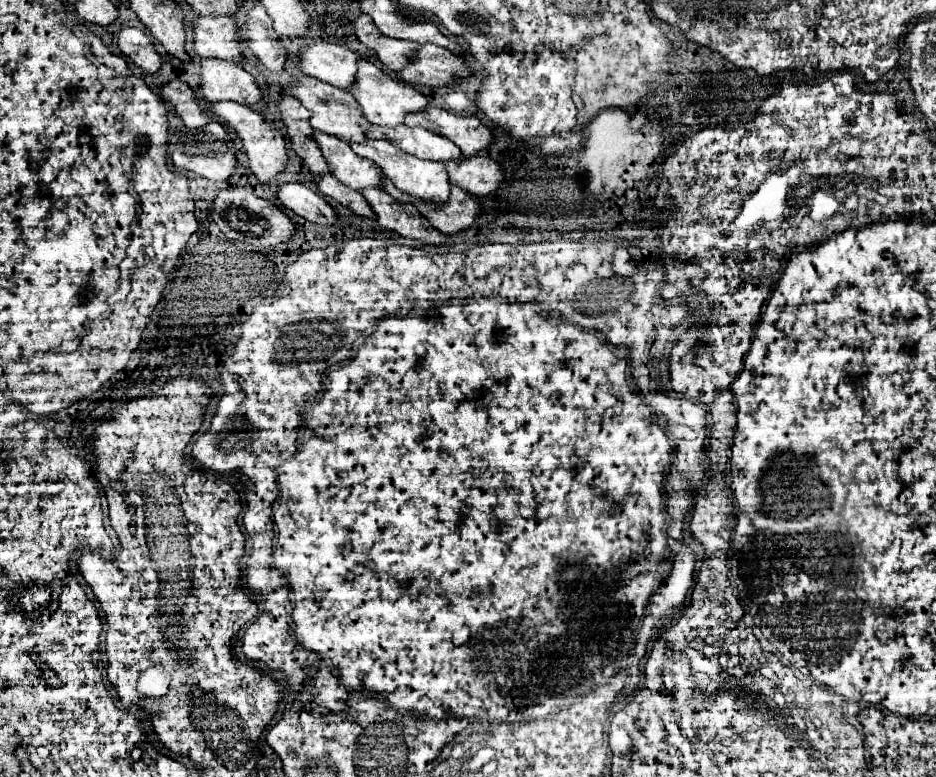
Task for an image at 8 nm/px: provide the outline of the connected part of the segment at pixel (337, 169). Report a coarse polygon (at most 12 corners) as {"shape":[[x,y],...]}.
{"shape":[[315,132],[333,176],[353,190],[381,188],[383,170],[349,142]]}

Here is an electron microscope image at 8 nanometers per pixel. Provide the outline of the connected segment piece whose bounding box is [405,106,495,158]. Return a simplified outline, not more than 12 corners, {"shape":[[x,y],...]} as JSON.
{"shape":[[429,106],[405,124],[449,138],[467,158],[495,140],[475,116]]}

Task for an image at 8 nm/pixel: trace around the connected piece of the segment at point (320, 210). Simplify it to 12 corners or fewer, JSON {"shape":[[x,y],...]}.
{"shape":[[303,184],[281,186],[285,208],[315,224],[337,222],[321,194]]}

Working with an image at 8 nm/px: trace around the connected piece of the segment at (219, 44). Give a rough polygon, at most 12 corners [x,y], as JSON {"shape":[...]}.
{"shape":[[199,18],[195,52],[241,64],[233,18]]}

